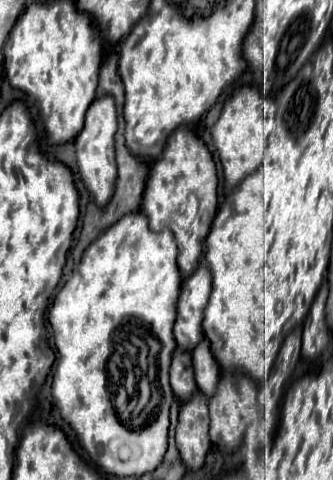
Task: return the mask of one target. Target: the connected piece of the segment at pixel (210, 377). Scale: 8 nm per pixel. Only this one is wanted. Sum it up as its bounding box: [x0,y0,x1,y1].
[192,338,220,398]

